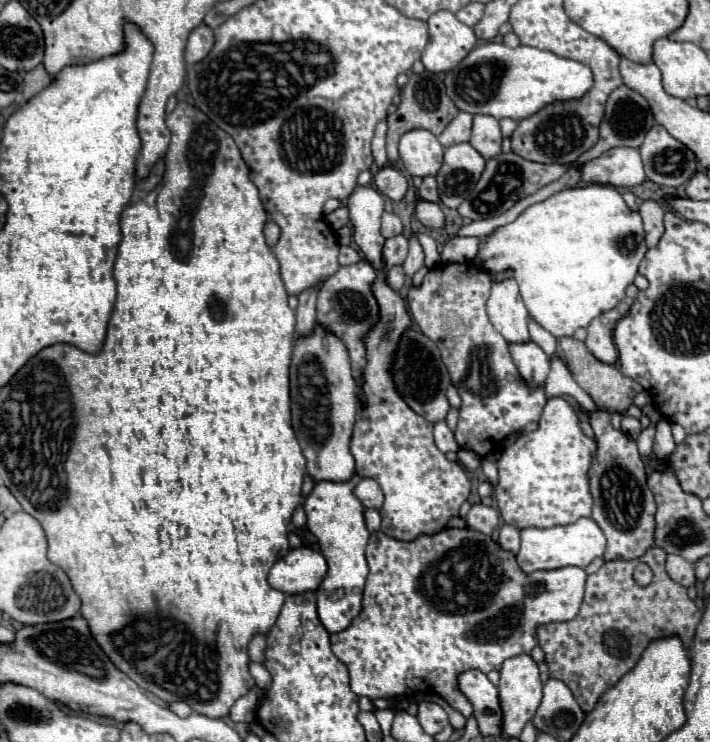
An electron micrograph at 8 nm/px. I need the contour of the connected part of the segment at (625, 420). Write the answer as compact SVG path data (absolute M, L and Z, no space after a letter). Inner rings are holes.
M623 415L623 417L621 417L621 429L623 429L627 435L631 435L631 439L637 439L639 433L641 433L639 419L629 417L629 415Z

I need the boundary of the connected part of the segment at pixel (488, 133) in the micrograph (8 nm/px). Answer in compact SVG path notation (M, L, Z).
M475 115L473 117L473 135L471 141L485 159L493 159L493 155L501 153L501 129L499 121L491 115Z

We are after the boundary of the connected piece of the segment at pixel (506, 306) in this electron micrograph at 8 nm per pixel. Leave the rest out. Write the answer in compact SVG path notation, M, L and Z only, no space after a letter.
M511 277L501 279L501 281L493 279L491 295L487 301L487 313L495 329L509 343L529 341L529 331L527 331L529 313L523 305L515 279Z

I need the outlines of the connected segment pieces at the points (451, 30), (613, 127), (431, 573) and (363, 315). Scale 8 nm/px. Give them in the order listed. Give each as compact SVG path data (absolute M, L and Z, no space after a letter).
M437 11L429 17L429 43L421 57L431 73L445 73L457 67L461 59L477 45L473 29L461 23L451 11Z
M621 85L609 95L609 99L605 103L605 115L603 115L603 121L599 125L599 141L589 151L585 151L585 155L581 155L577 161L579 163L591 161L591 159L599 157L601 153L605 153L607 149L621 147L621 145L639 147L651 127L653 127L653 113L649 109L647 99L643 95L639 95L637 91L629 89L627 85Z
M445 527L433 535L419 535L413 541L399 541L393 539L389 535L385 535L383 531L375 531L369 537L369 545L367 545L367 563L369 563L369 577L365 583L365 591L363 591L363 607L361 613L357 615L357 619L353 619L353 623L339 633L331 633L331 649L337 655L337 659L341 659L347 669L349 669L349 677L351 677L351 691L355 695L365 695L369 699L393 699L393 697L409 697L413 695L417 689L419 691L435 691L439 697L443 697L453 709L457 709L465 719L469 719L469 715L473 715L473 707L469 703L469 699L459 691L459 681L457 677L469 669L479 669L483 673L489 673L493 669L501 669L501 663L509 657L521 655L521 653L531 653L531 649L537 645L537 625L539 623L551 623L551 621L569 621L577 615L581 601L583 601L583 587L585 587L585 579L587 573L581 567L561 567L561 569L549 569L549 571L533 571L531 575L521 571L521 567L517 565L517 559L513 553L503 551L499 547L499 543L495 543L489 535L473 531L473 529L455 529L455 527Z
M361 259L359 263L339 267L339 271L335 275L325 279L323 285L321 285L321 291L319 291L319 299L317 299L317 321L327 325L333 333L337 333L343 339L343 343L345 343L349 355L351 355L351 365L353 365L353 375L357 379L357 385L361 385L359 371L365 365L365 347L359 339L379 319L377 301L371 293L373 279L375 279L373 267L365 259Z

